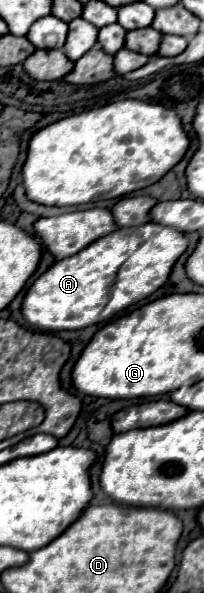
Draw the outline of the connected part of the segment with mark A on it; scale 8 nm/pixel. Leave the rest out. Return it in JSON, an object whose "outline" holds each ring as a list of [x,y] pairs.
{"outline":[[[156,222],[140,228],[118,228],[76,256],[64,258],[46,270],[28,290],[22,302],[22,314],[36,330],[50,332],[80,330],[106,322],[162,288],[176,260],[186,250],[188,240],[176,228],[164,228]]]}

